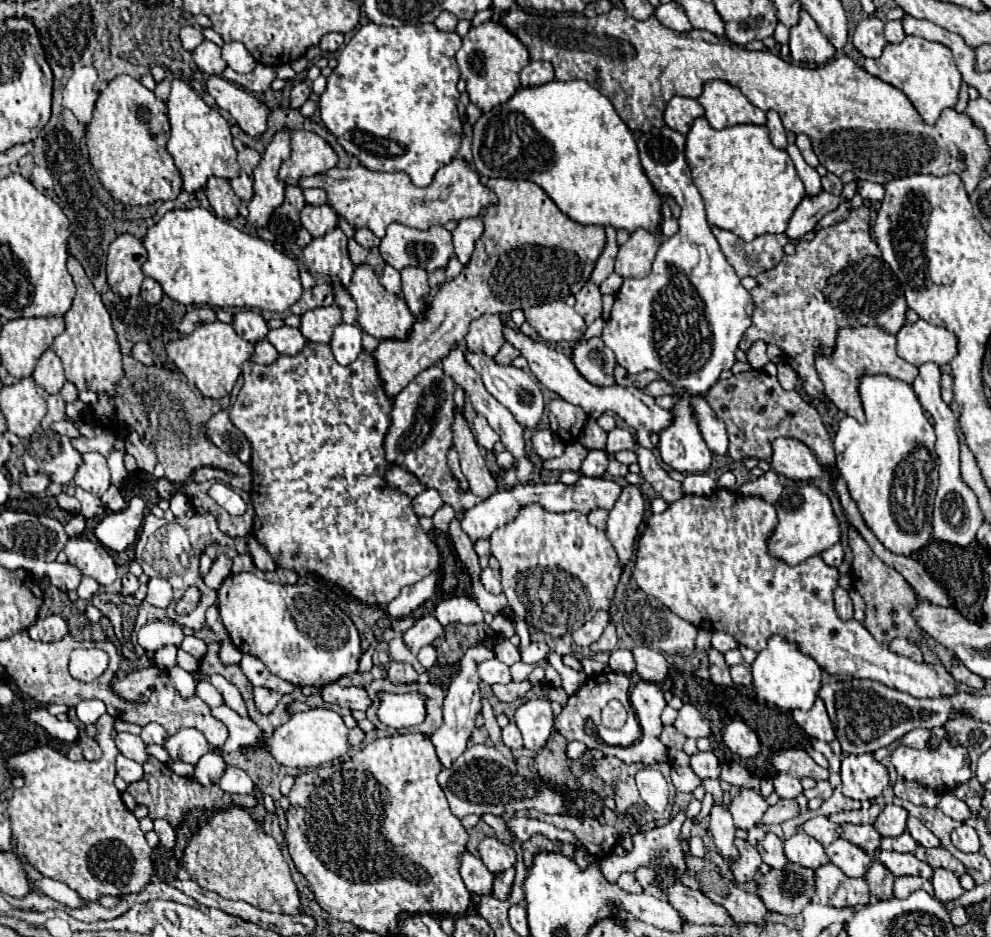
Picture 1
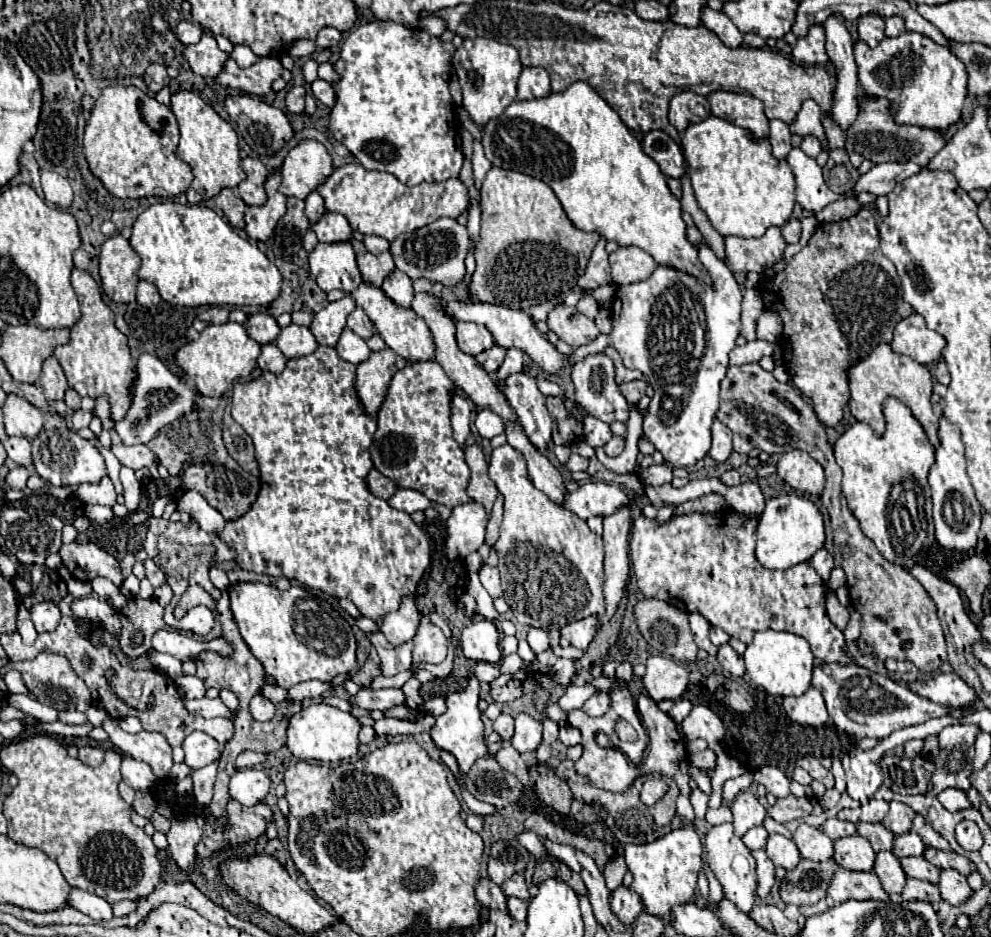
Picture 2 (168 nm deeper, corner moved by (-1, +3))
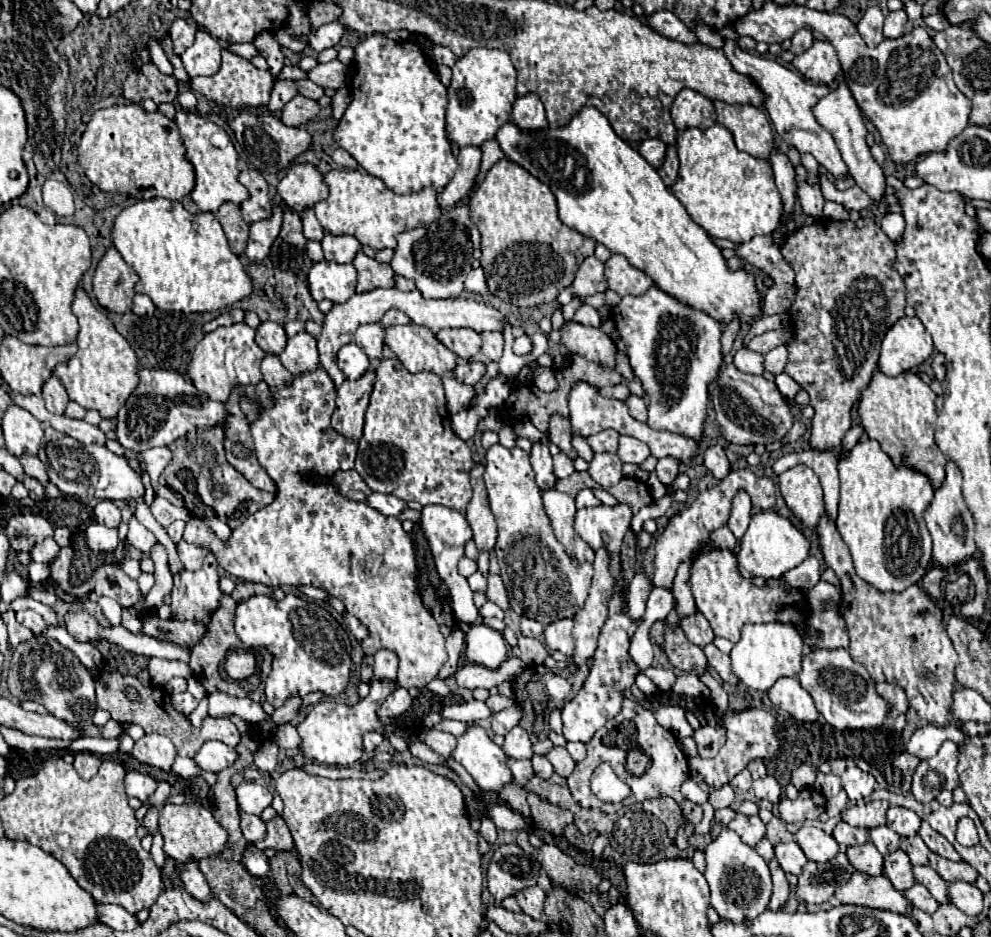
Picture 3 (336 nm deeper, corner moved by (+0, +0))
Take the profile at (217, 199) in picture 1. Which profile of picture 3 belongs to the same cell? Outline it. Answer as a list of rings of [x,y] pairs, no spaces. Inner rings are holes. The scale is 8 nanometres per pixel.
[[[225,202],[215,216],[217,216],[219,224],[223,226],[223,232],[227,236],[231,252],[241,256],[245,252],[245,246],[247,246],[247,240],[249,240],[249,224],[241,218],[239,206]]]

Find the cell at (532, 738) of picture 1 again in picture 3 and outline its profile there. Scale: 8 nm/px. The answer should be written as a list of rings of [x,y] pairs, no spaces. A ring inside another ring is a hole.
[[[515,726],[515,728],[505,736],[505,742],[503,742],[501,748],[505,750],[505,754],[507,754],[509,758],[515,758],[515,760],[525,760],[525,758],[531,758],[531,756],[533,756],[529,734],[527,734],[521,726]]]

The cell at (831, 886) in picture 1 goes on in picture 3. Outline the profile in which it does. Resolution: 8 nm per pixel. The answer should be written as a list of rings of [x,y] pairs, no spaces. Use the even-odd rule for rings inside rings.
[[[855,872],[847,884],[843,884],[835,898],[841,904],[857,904],[867,908],[889,910],[897,914],[911,916],[911,904],[903,892],[895,890],[887,876],[869,876]]]

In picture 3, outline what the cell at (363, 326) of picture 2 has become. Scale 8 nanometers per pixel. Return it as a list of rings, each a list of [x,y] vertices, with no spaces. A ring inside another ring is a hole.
[[[365,324],[359,326],[355,332],[355,344],[375,362],[383,358],[383,338],[385,330],[381,324]]]

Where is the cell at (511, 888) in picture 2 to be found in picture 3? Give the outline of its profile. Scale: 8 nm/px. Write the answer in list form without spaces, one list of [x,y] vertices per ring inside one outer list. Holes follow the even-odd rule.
[[[531,886],[531,888],[521,890],[521,894],[515,894],[515,900],[519,902],[523,914],[531,916],[533,920],[543,920],[545,892],[539,886]]]

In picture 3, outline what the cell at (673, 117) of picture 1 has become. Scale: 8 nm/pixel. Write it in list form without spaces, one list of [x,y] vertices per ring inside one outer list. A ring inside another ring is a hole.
[[[683,88],[671,108],[671,116],[673,116],[673,124],[679,132],[695,126],[699,130],[707,130],[715,124],[715,108],[713,108],[713,100],[701,96],[699,92],[691,90],[691,88]]]

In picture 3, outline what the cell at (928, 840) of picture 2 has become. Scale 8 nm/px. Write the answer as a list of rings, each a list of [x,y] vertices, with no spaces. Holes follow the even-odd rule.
[[[927,822],[921,824],[919,834],[921,834],[923,842],[929,846],[931,852],[935,852],[935,854],[939,854],[939,856],[943,856],[947,860],[961,860],[961,856],[957,854],[957,850],[939,832],[935,832]]]

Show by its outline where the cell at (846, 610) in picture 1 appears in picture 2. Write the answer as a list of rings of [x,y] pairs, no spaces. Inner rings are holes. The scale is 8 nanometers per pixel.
[[[834,591],[828,593],[826,609],[828,609],[828,615],[830,615],[832,623],[834,623],[838,629],[844,631],[844,629],[846,629],[846,623],[848,623],[848,619],[850,619],[850,615],[848,615],[848,609],[846,609],[844,605],[840,605],[840,601],[838,601],[838,597],[836,597]]]

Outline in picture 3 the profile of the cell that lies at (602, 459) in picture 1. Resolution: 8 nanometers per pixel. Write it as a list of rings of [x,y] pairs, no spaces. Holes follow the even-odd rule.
[[[555,454],[553,456],[553,474],[557,476],[557,478],[567,478],[567,476],[571,476],[573,474],[573,460],[571,458],[567,458],[565,454]]]

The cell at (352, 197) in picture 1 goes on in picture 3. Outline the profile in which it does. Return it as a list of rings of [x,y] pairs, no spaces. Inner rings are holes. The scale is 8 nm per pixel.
[[[331,170],[323,176],[329,188],[329,198],[315,204],[315,216],[327,234],[335,236],[355,236],[361,244],[371,246],[375,252],[383,248],[395,248],[395,236],[399,232],[429,226],[429,222],[441,216],[437,206],[437,192],[433,188],[423,188],[413,194],[395,194],[379,178],[363,170]]]

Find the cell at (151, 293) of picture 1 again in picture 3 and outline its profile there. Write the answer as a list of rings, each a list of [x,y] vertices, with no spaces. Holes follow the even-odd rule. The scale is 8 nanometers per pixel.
[[[135,294],[131,310],[133,310],[137,316],[145,316],[145,314],[153,314],[153,312],[155,312],[155,304],[151,302],[149,296],[145,296],[145,294]]]

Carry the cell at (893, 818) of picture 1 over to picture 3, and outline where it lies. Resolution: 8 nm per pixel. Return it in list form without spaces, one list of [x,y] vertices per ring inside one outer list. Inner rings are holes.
[[[891,806],[887,810],[887,826],[897,832],[899,836],[915,836],[919,832],[919,826],[921,826],[921,818],[907,810],[907,808],[901,808],[901,806]]]

